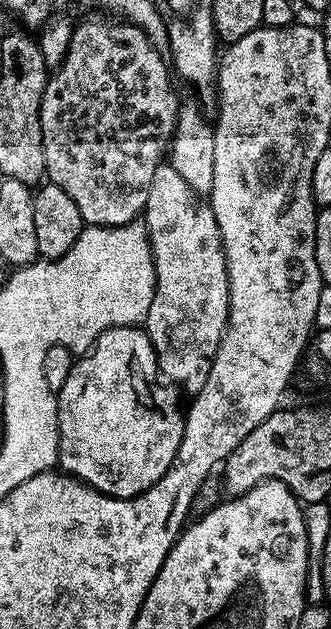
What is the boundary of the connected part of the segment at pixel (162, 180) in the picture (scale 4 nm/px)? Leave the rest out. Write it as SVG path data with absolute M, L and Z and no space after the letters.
M169 162L161 163L155 170L153 182L147 189L143 216L147 221L157 275L157 289L143 326L153 339L153 351L159 357L159 372L166 381L174 380L177 384L185 384L188 380L200 381L213 364L225 327L229 324L229 271L221 231L213 217L212 207L199 199Z

